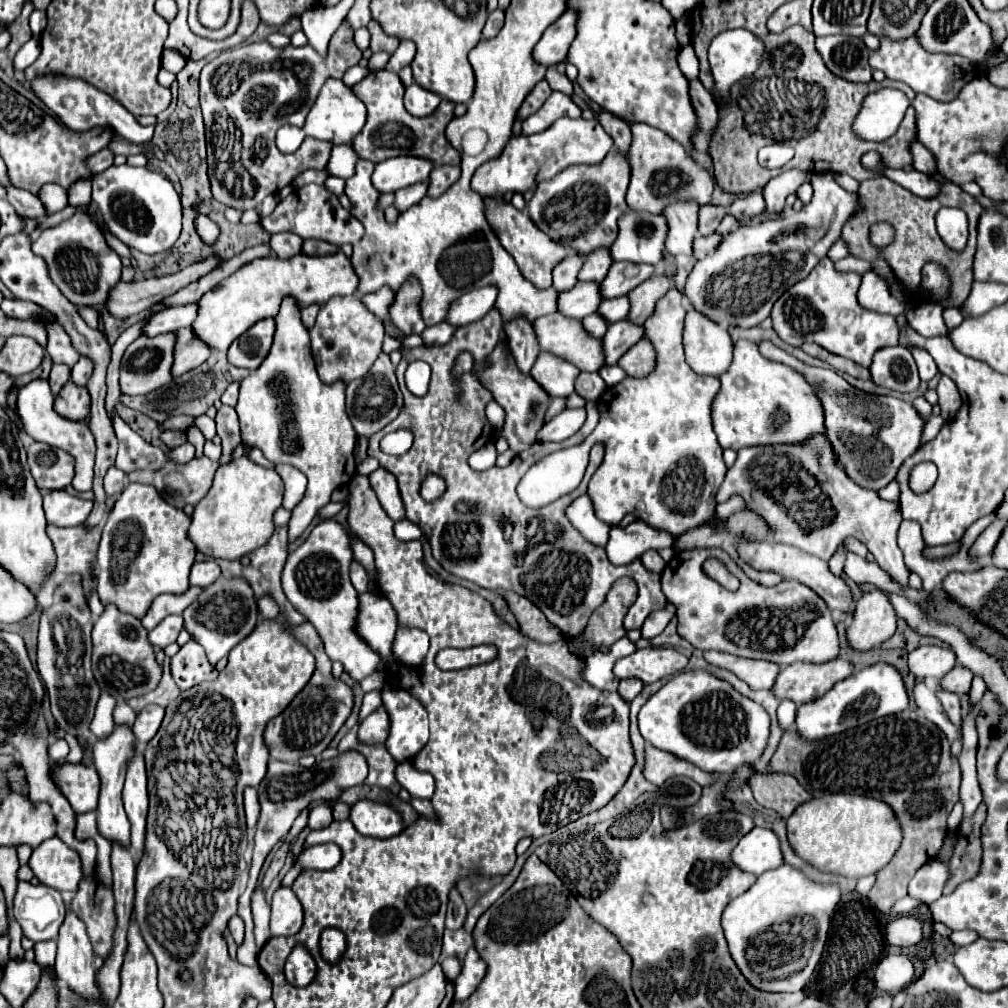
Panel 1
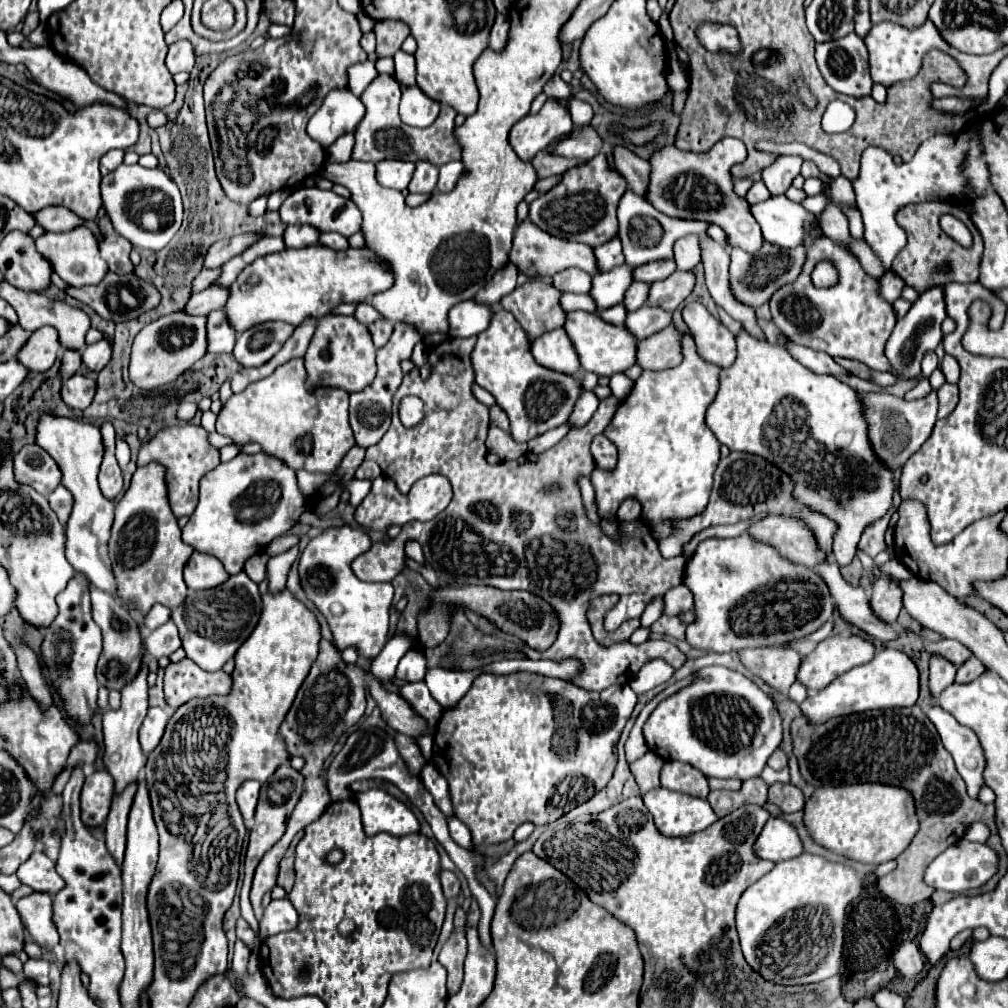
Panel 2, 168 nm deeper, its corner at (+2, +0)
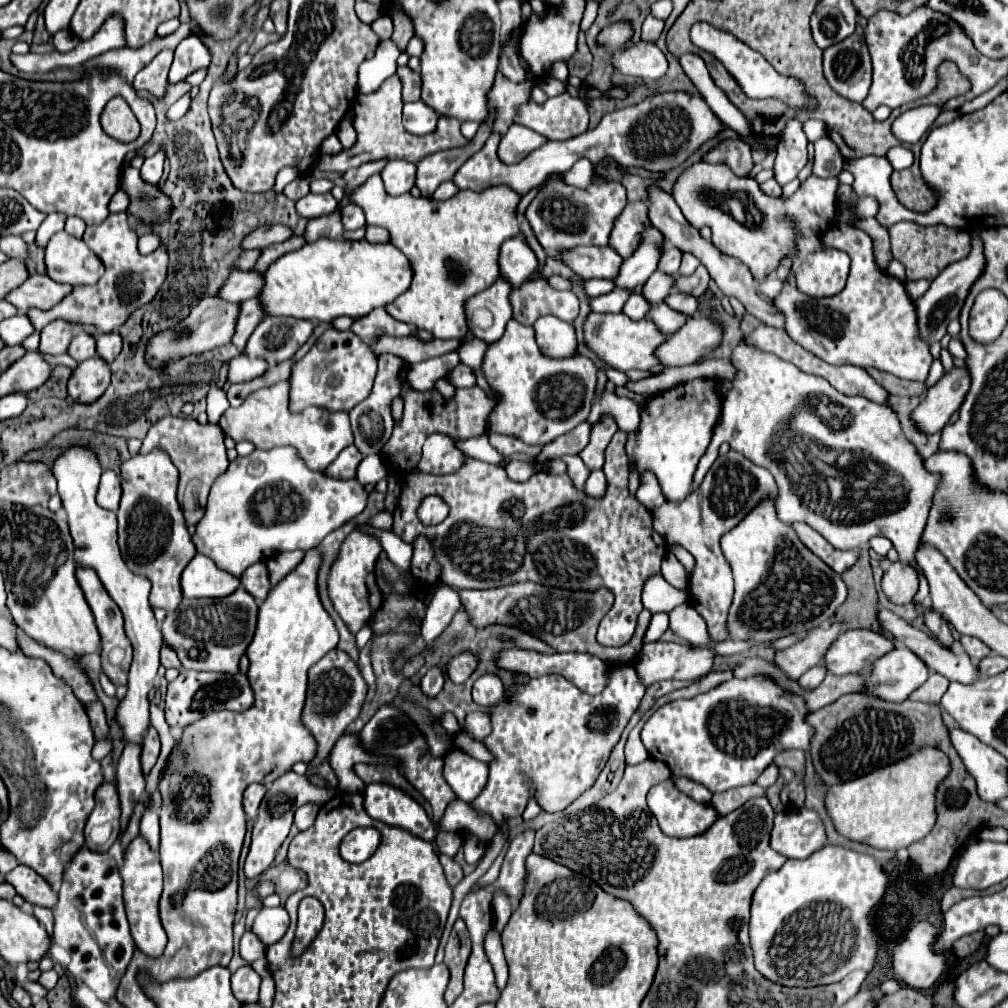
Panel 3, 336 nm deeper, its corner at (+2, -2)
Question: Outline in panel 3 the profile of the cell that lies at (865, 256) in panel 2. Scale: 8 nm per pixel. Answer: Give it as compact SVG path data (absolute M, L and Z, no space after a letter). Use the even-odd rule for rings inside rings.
M868 218L856 222L854 224L855 228L861 228L873 240L873 254L875 254L875 264L879 270L887 270L889 268L889 262L891 262L891 247L888 229L883 228L877 220L873 218Z

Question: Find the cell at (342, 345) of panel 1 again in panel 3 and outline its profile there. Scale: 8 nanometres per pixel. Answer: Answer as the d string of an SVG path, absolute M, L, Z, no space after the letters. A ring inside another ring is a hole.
M329 328L321 334L321 338L315 342L315 346L293 366L291 370L291 400L289 400L289 408L291 412L301 412L307 406L319 406L319 408L327 408L331 412L343 410L349 412L355 404L363 402L371 388L373 388L373 380L377 374L377 356L371 350L369 344L365 344L355 332L351 330L335 330Z

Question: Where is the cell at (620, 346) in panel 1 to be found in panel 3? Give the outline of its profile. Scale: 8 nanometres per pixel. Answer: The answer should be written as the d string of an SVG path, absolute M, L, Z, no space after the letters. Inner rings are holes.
M661 302L661 304L657 304L657 306L651 306L651 312L647 312L647 318L649 318L655 326L659 326L659 330L661 330L663 334L667 334L667 336L673 334L675 330L679 330L679 328L687 322L687 316L685 316L685 314L671 310L665 302Z

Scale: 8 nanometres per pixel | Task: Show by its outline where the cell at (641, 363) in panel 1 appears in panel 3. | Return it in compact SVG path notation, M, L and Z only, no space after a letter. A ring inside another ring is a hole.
M695 316L687 320L687 324L679 328L679 332L667 336L667 340L655 350L655 358L661 362L661 366L687 366L697 362L705 352L713 350L719 344L719 340L721 340L721 328L705 316Z

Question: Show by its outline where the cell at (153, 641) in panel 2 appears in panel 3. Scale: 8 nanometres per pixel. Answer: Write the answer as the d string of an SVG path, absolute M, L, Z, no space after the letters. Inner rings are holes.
M163 642L163 648L161 648L161 664L165 668L181 668L177 652L169 644L165 644L165 642Z

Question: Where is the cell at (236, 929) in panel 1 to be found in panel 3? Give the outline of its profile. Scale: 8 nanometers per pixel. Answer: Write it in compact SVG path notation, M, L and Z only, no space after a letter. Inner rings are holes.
M247 964L231 976L231 989L241 1004L255 1002L259 998L259 974Z

